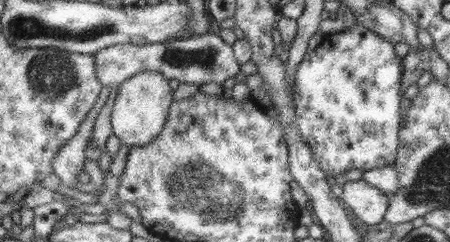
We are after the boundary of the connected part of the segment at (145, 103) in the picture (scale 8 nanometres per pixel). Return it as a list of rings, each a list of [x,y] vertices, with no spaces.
[[[142,70],[118,85],[109,121],[112,125],[112,134],[120,145],[126,145],[128,148],[142,147],[152,145],[157,139],[172,103],[172,90],[168,86],[168,81],[160,72]]]

